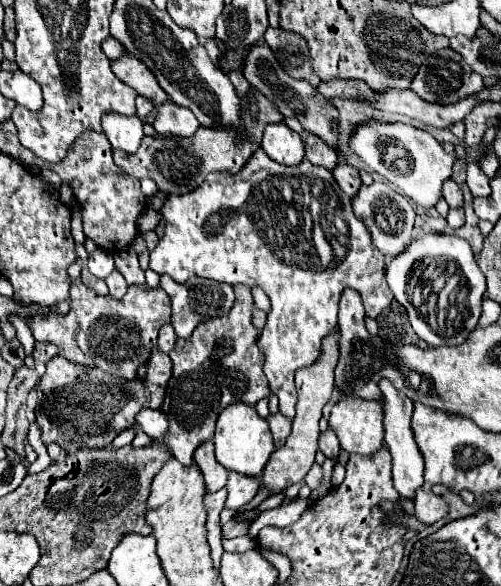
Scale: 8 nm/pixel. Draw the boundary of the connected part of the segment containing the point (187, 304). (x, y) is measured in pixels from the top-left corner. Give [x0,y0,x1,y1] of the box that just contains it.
[159,275,235,339]

